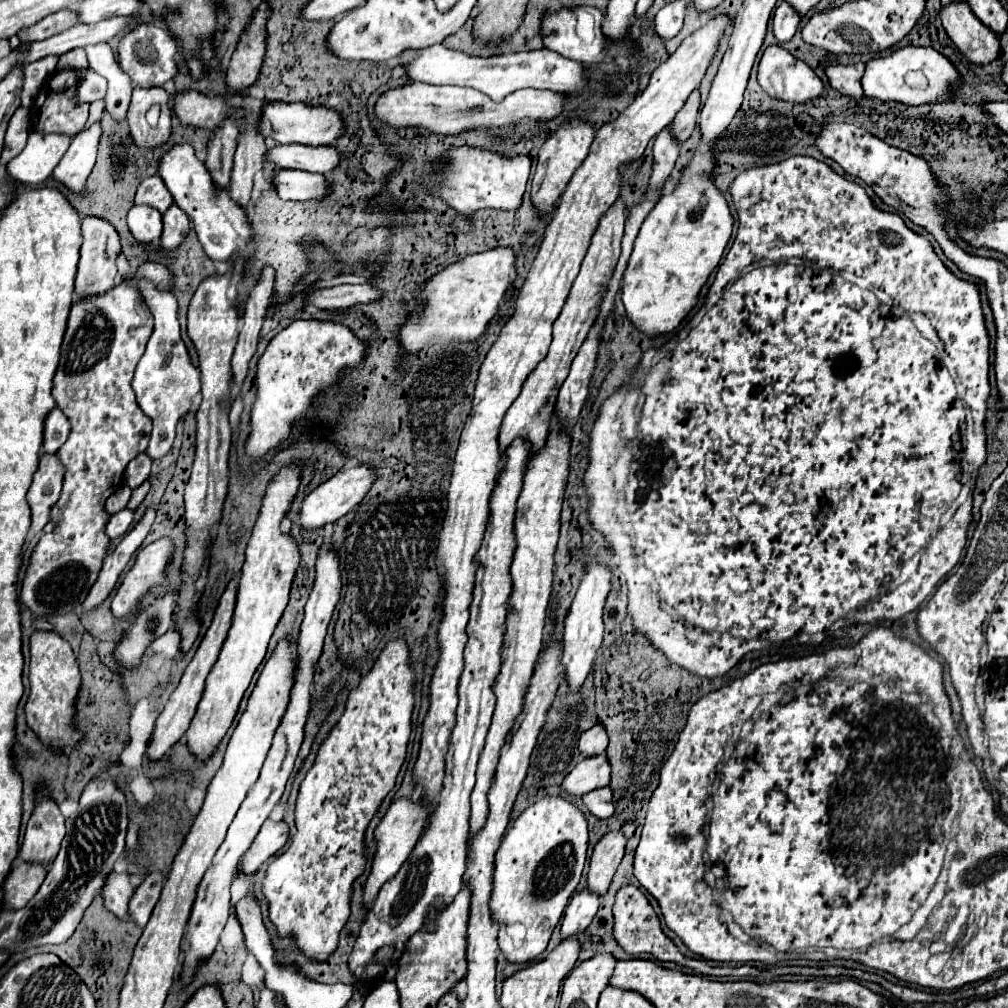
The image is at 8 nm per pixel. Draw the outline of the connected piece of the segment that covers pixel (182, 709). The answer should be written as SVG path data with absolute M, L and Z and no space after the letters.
M230 580L228 586L226 586L226 590L224 590L224 594L222 594L222 598L220 598L220 602L218 602L214 620L212 620L210 628L206 630L206 634L204 634L204 638L202 638L202 642L200 642L200 646L198 646L198 650L196 650L192 662L190 662L188 668L184 670L178 688L172 692L172 696L170 696L170 700L166 702L164 710L160 712L160 716L158 716L158 720L156 720L156 728L154 728L152 738L150 738L150 744L148 744L148 750L146 750L146 756L148 756L150 762L158 762L178 740L182 740L184 732L188 730L190 720L192 720L194 714L196 714L196 706L198 706L198 702L200 702L200 698L202 698L202 690L204 690L204 684L206 684L206 676L208 676L208 672L212 670L212 666L216 664L218 654L220 654L220 650L222 650L222 644L224 644L224 640L226 640L226 634L228 634L228 630L230 630L232 614L234 614L234 604L236 604L236 592L238 592L238 584L236 584L236 580Z

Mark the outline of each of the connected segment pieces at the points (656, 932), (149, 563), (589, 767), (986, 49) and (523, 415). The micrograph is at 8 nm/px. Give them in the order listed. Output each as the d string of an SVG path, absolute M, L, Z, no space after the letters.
M622 886L620 892L616 894L616 904L614 904L614 940L620 944L620 948L626 954L652 954L656 960L662 962L676 962L680 966L692 968L698 974L704 976L714 976L714 968L708 966L704 960L692 960L692 958L684 958L680 954L680 950L674 946L674 942L670 938L664 936L662 928L660 928L660 920L656 916L656 912L652 910L652 906L648 904L646 896L636 888L636 886Z
M162 538L162 540L158 540L158 542L146 546L144 550L138 552L134 566L126 572L126 576L124 576L124 580L122 580L122 584L120 584L120 588L116 590L116 594L114 594L114 598L112 598L110 610L112 610L112 614L114 614L116 618L130 618L130 616L138 610L140 598L142 598L152 586L164 584L164 580L166 580L166 566L168 566L168 562L170 562L170 552L172 552L172 550L174 550L172 542L170 542L168 538Z
M602 752L578 762L578 766L564 780L564 792L566 796L584 796L608 784L610 784L610 762L606 752Z
M952 2L940 10L942 26L956 48L974 64L988 64L998 58L998 36L984 26L966 2Z
M616 200L604 212L604 218L600 218L596 232L592 234L592 242L590 242L590 248L586 252L586 258L582 260L580 274L576 276L572 290L566 298L566 304L554 322L554 334L552 334L554 338L552 338L548 356L526 378L520 396L516 398L516 402L510 406L510 410L504 416L502 430L500 430L500 470L506 462L504 450L506 450L506 446L510 446L510 442L514 438L518 438L518 436L528 438L532 442L532 454L538 450L540 444L546 442L548 420L550 420L558 390L560 390L564 378L568 376L568 370L570 370L572 358L576 356L576 350L580 348L588 330L594 324L594 318L596 318L598 308L600 308L600 294L604 294L604 286L608 282L608 276L612 276L612 270L616 266L616 258L620 256L620 238L624 232L624 220L626 220L624 210L626 210L626 204L622 200Z

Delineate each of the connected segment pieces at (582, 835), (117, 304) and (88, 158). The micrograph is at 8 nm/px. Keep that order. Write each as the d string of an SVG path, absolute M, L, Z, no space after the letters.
M546 796L534 802L506 832L496 852L490 910L500 924L500 950L510 962L524 964L546 950L554 926L562 918L570 896L576 892L586 862L586 850L586 816L562 796Z
M120 282L116 290L104 294L104 298L78 300L70 310L68 330L62 342L60 366L56 370L52 388L58 408L72 424L68 442L58 450L58 458L66 466L66 476L60 500L52 508L52 522L56 524L56 532L44 534L34 548L20 594L22 604L38 616L80 610L82 602L88 596L88 590L98 578L110 542L110 538L104 534L104 526L110 518L104 512L104 502L118 488L122 488L122 478L128 462L146 450L148 434L152 430L152 422L148 422L146 414L140 410L132 390L132 376L136 370L136 362L140 362L144 354L148 334L152 334L152 314L148 314L148 308L144 306L144 302L140 302L140 296L136 296L136 290L132 290L124 282Z
M94 124L92 128L76 134L72 138L70 150L64 154L64 158L52 172L52 178L62 182L74 194L82 196L86 188L86 178L96 162L98 138L100 138L100 124Z

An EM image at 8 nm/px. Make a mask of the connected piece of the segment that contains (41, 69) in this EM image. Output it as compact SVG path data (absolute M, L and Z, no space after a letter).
M48 56L46 60L34 62L32 66L24 66L22 70L22 94L20 94L20 106L30 108L36 94L42 90L42 86L48 82L48 78L56 72L56 56Z

